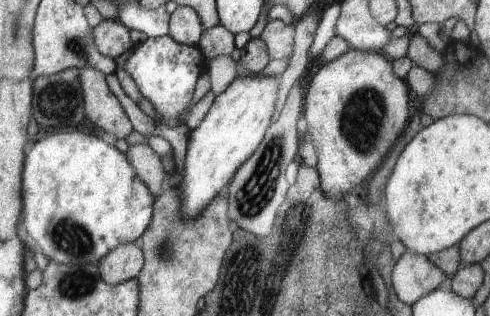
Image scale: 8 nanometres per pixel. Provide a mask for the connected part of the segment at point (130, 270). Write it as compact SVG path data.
M137 242L119 244L98 265L108 284L117 285L134 279L145 266L142 246Z

